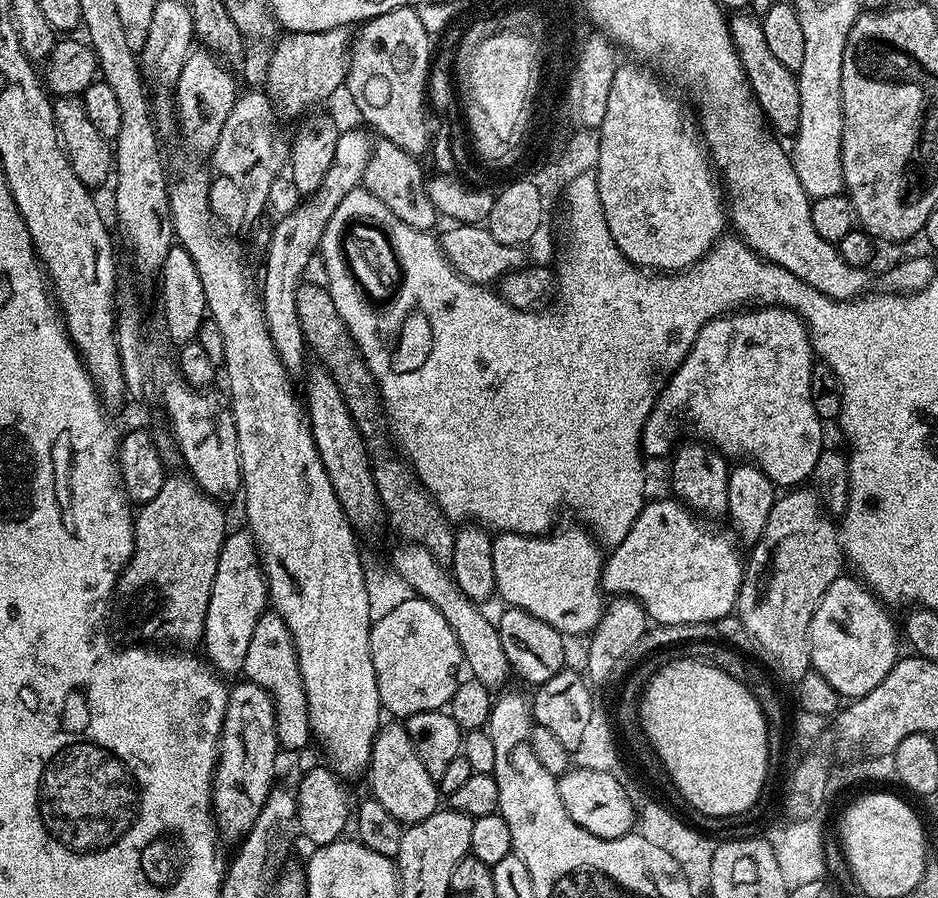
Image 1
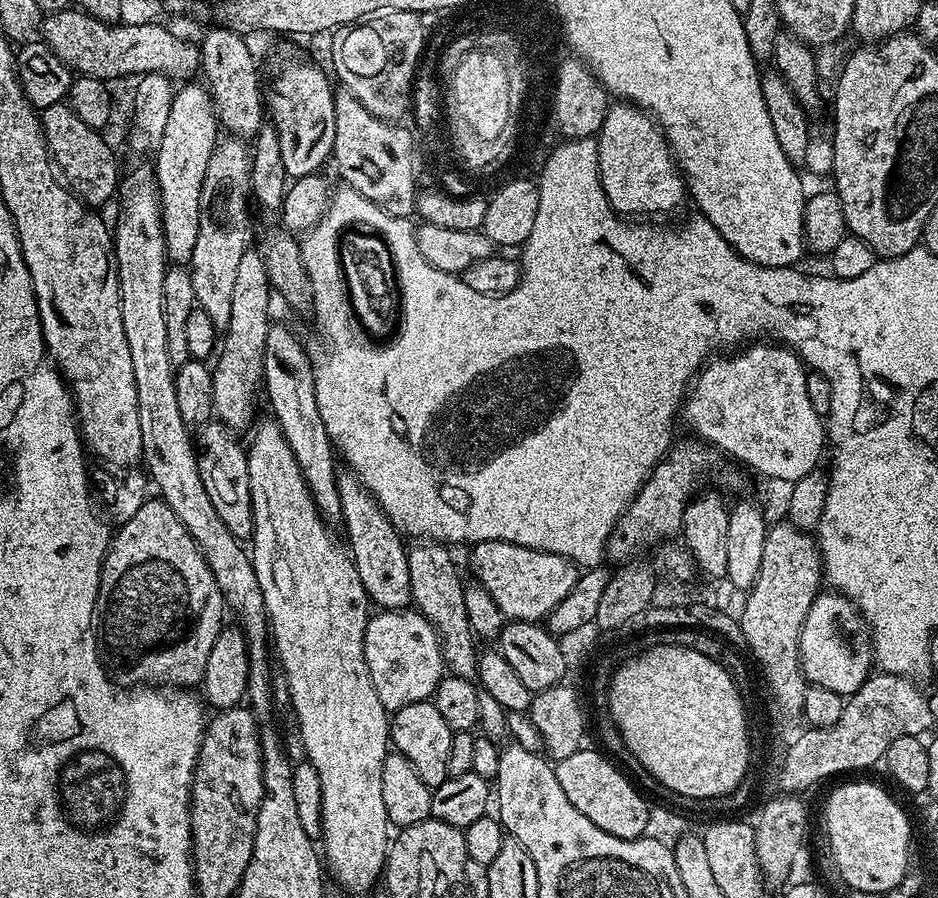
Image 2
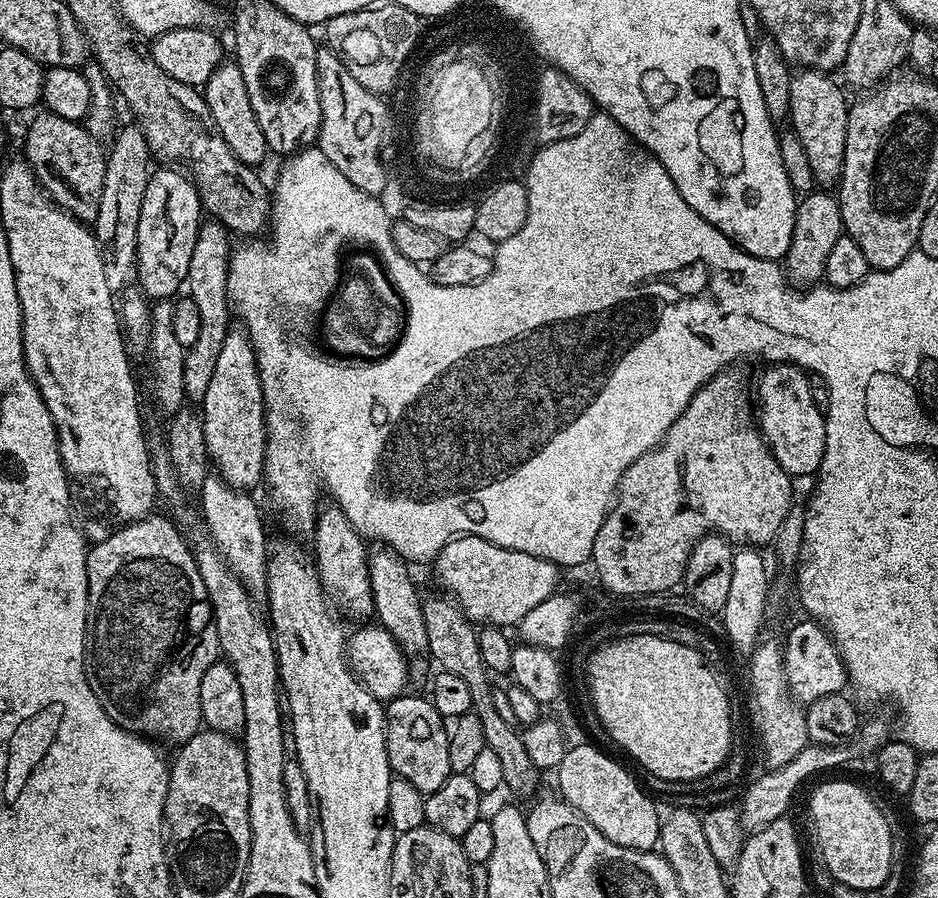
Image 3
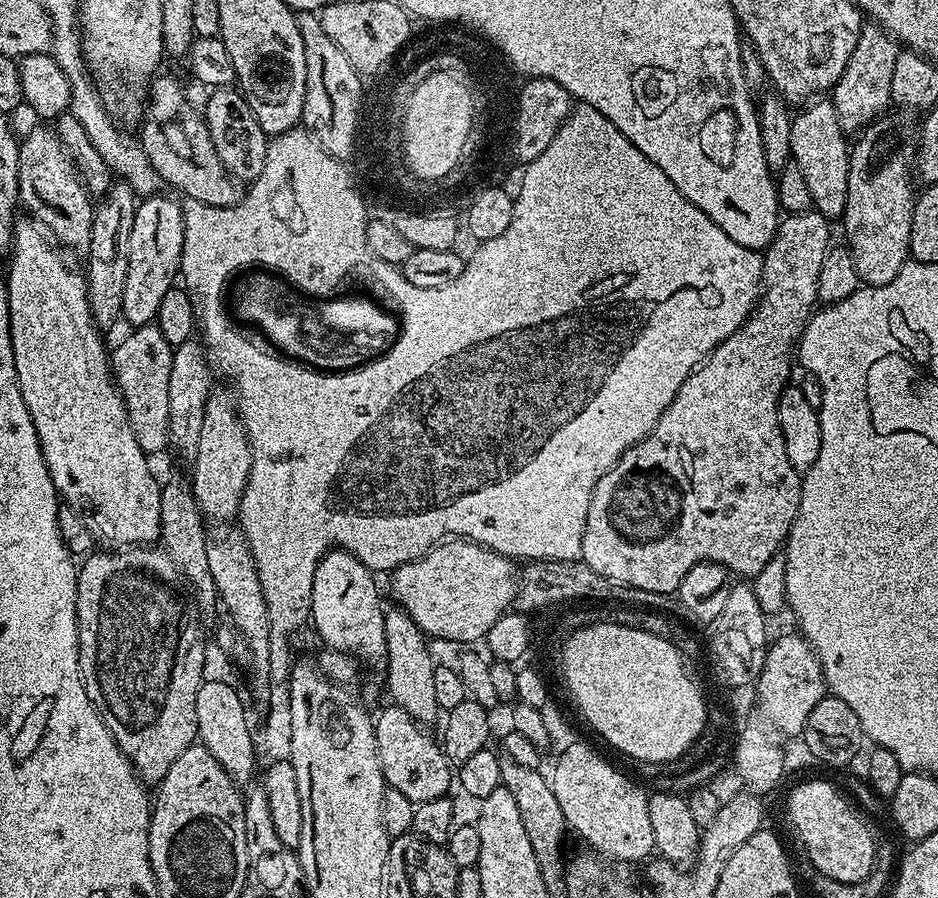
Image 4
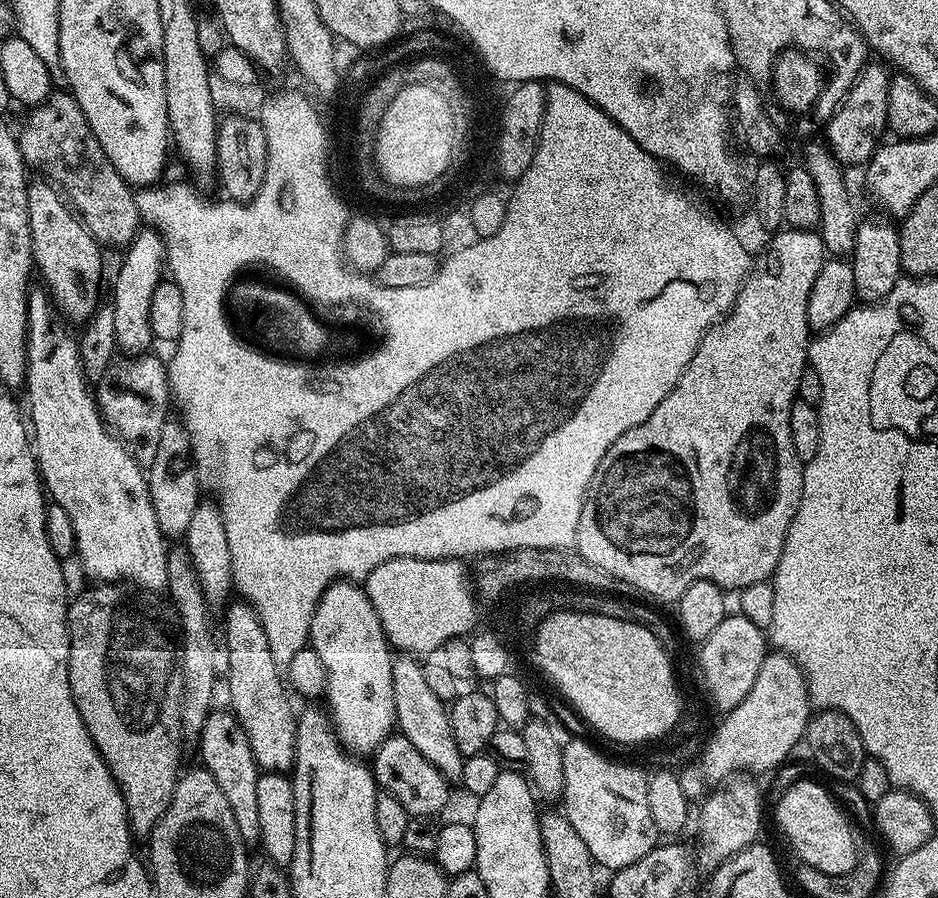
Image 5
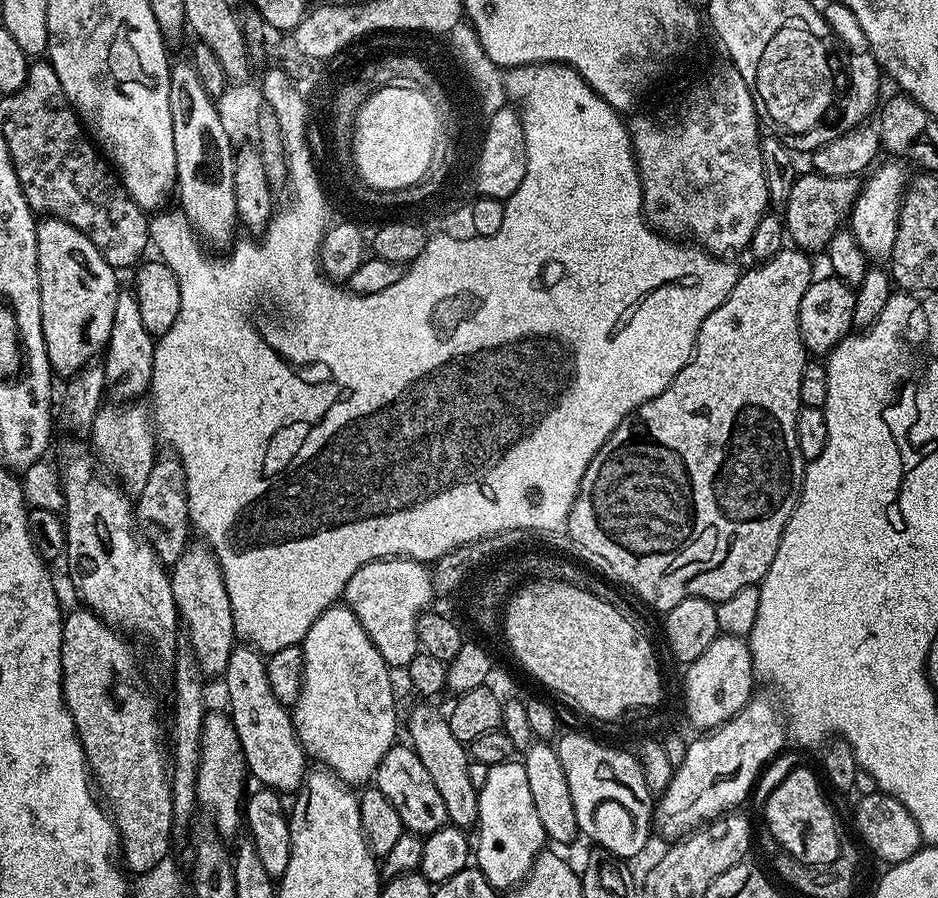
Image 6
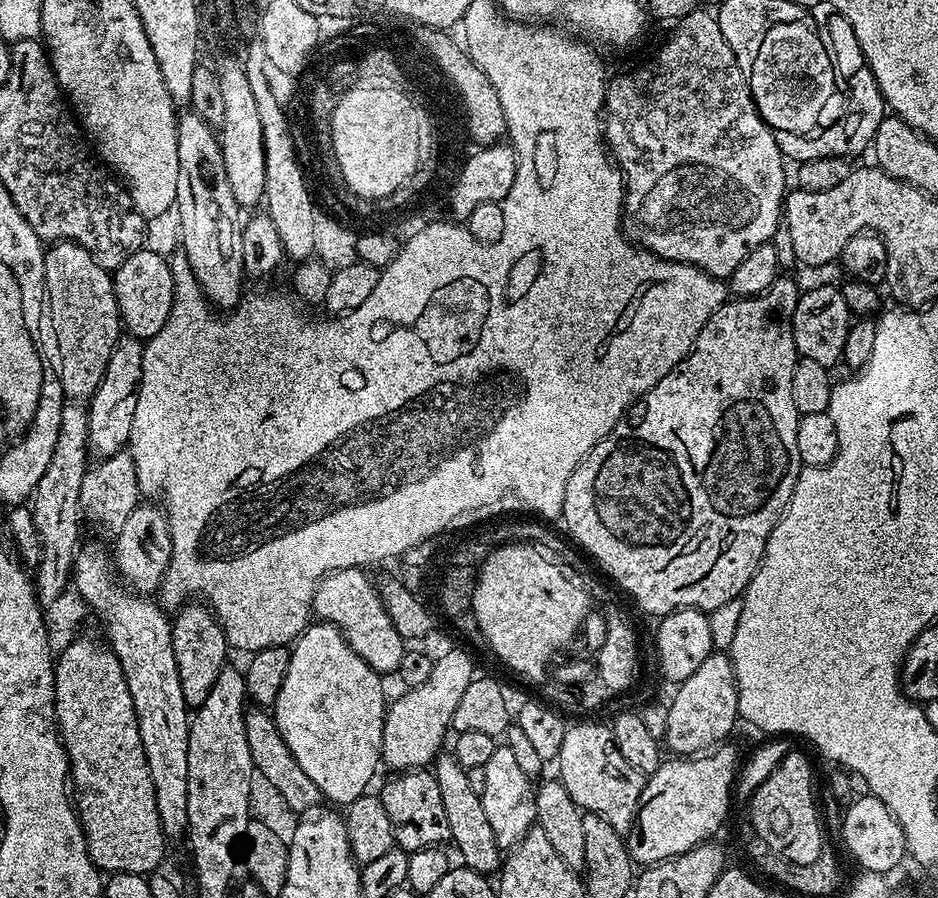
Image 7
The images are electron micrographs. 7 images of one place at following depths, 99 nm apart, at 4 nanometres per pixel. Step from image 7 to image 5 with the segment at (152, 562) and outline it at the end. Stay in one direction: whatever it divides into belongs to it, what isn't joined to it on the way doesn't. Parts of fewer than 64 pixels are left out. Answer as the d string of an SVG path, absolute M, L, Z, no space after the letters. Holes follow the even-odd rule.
M179 419L164 421L162 435L158 437L158 454L154 454L154 462L147 465L146 475L158 526L165 537L183 537L190 526L190 518L194 518L196 505L201 503L202 481L192 458L192 439Z

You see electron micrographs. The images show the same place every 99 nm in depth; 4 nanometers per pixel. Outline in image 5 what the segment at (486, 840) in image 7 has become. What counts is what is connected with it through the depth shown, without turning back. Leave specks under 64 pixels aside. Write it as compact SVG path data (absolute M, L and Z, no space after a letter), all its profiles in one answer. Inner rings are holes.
M400 654L392 661L392 681L394 682L394 710L396 711L395 727L399 735L410 738L411 744L434 766L444 779L458 782L462 778L464 757L458 750L458 742L454 742L454 734L450 730L448 708L445 701L432 693L427 685L424 664L415 655Z

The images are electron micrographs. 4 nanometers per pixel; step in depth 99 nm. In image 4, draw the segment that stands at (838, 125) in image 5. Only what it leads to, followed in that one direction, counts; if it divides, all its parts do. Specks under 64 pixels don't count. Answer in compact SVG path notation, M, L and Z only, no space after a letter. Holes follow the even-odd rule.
M864 22L860 26L860 37L854 46L854 54L850 54L850 62L846 62L846 70L842 70L842 78L832 87L830 99L838 110L838 122L846 134L856 134L879 121L880 116L892 104L890 82L894 75L894 62L901 52L901 45L896 37L875 22Z

